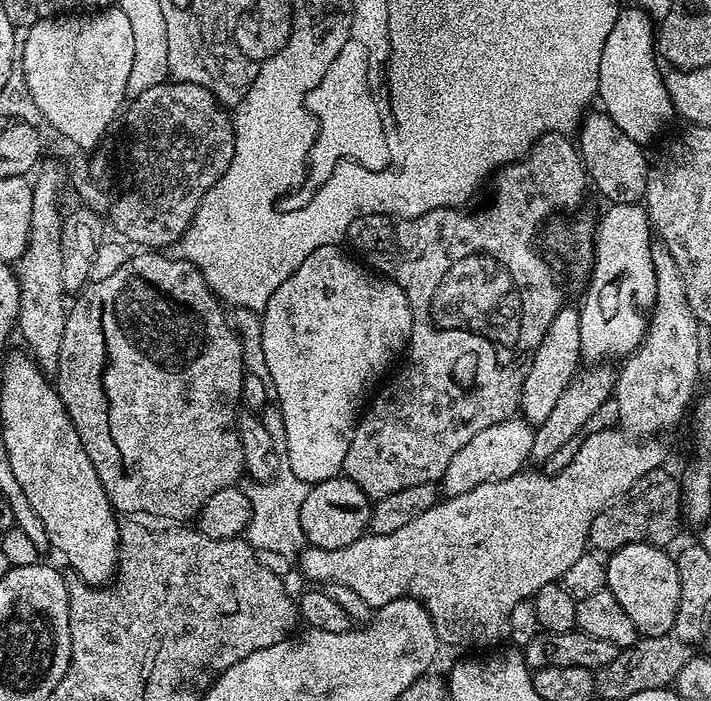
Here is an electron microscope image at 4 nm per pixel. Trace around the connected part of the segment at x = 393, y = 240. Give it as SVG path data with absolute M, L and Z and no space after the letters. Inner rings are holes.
M551 132L545 136L539 136L536 139L536 145L529 150L527 156L523 156L515 164L508 164L505 168L499 169L487 181L479 199L467 206L430 210L421 216L409 215L408 220L400 220L404 218L397 218L392 214L359 216L350 226L346 240L347 243L352 243L351 251L361 261L371 265L377 273L392 279L399 288L403 288L412 309L412 333L408 335L406 355L403 357L404 365L400 369L397 367L395 369L396 377L392 381L389 379L371 397L370 403L363 409L360 419L356 421L354 438L350 438L350 450L346 450L343 475L347 476L350 482L354 482L354 486L358 486L358 490L362 490L368 495L369 500L373 502L381 500L386 498L386 494L394 494L394 490L406 490L406 486L422 486L443 481L446 466L450 466L450 458L454 458L454 454L458 454L458 450L462 450L462 446L466 446L466 442L470 442L470 438L474 438L474 434L482 434L482 430L487 430L489 426L498 426L498 422L513 419L517 415L522 394L522 382L526 378L528 363L531 362L533 354L538 350L550 322L554 322L554 314L558 314L558 310L562 306L560 288L556 285L556 280L552 277L547 262L536 253L536 248L532 245L536 240L536 227L540 223L543 225L549 217L556 214L551 214L551 212L556 212L559 208L576 207L584 196L584 184L586 188L584 161L580 158L577 145L573 141L571 144L568 140L571 139L563 132ZM456 262L462 262L462 276L454 276L454 280L448 284L448 288L444 288L444 298L436 298L436 310L428 310L434 286L444 276L444 270L452 268L452 264L456 264Z

